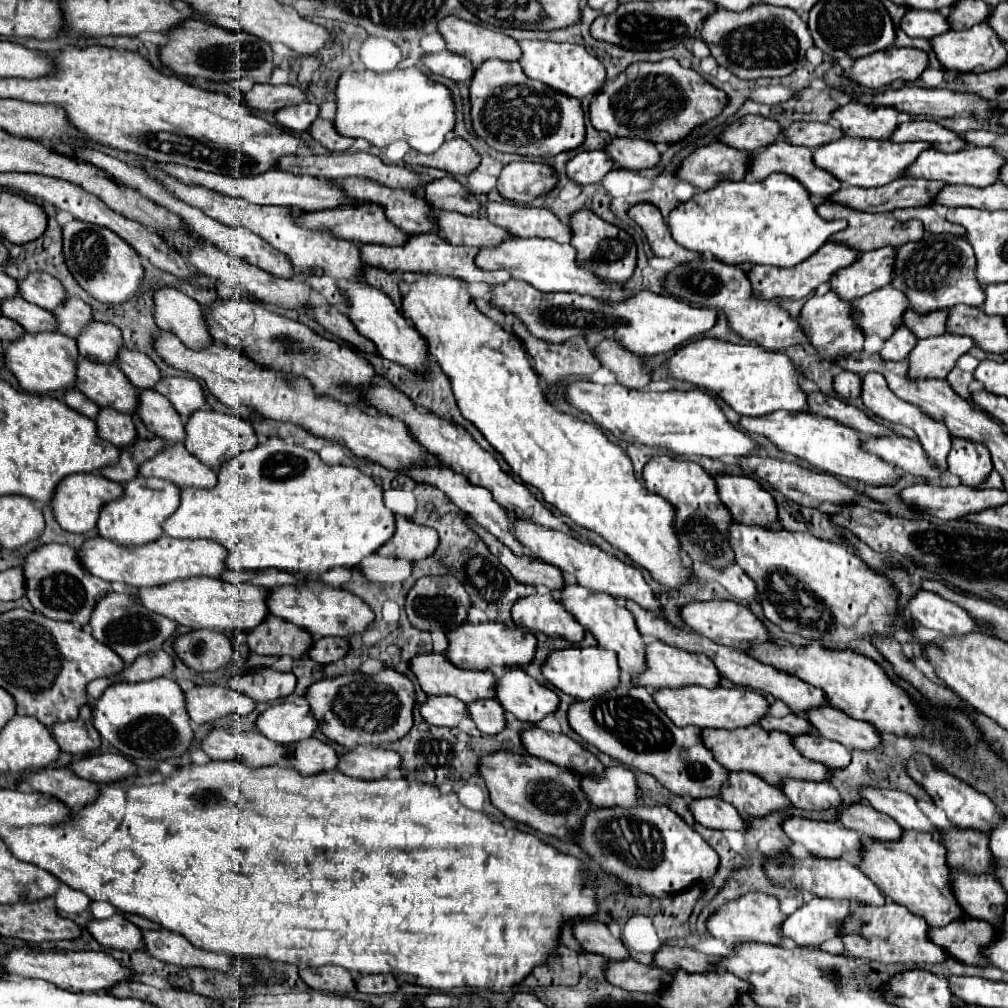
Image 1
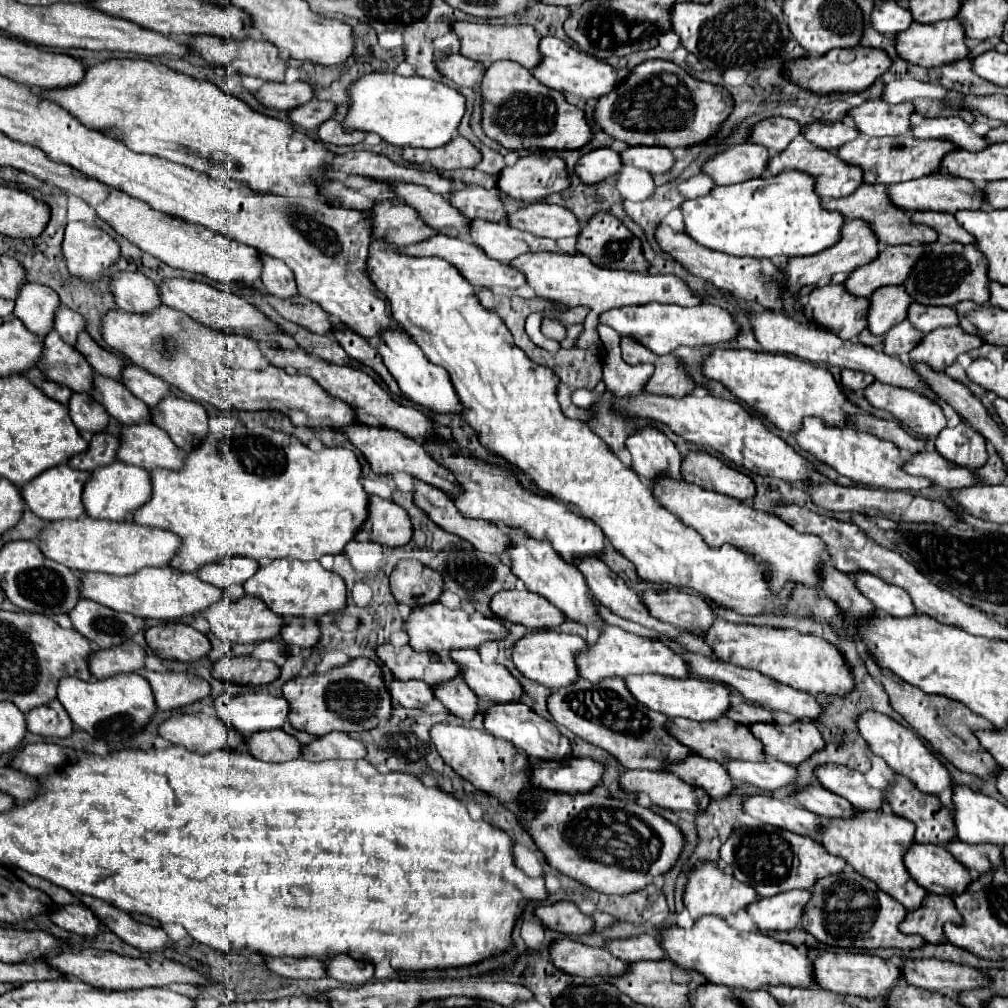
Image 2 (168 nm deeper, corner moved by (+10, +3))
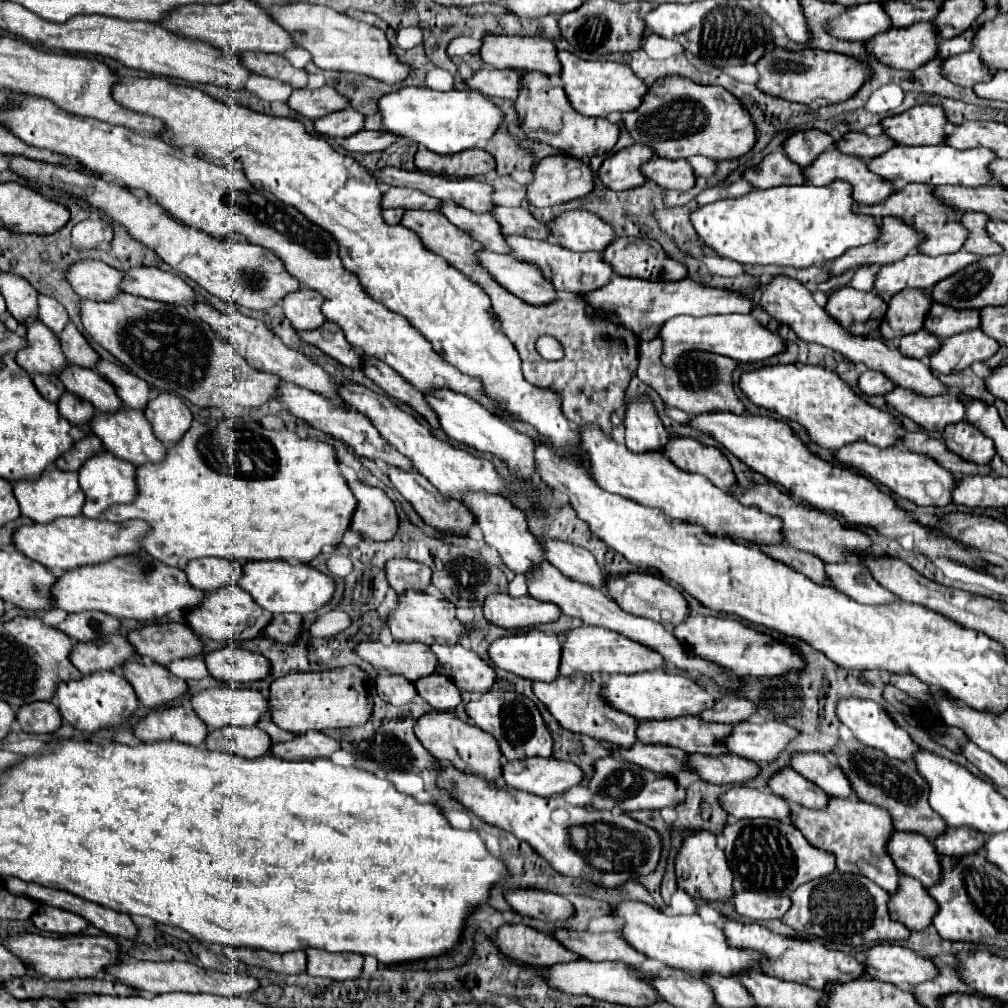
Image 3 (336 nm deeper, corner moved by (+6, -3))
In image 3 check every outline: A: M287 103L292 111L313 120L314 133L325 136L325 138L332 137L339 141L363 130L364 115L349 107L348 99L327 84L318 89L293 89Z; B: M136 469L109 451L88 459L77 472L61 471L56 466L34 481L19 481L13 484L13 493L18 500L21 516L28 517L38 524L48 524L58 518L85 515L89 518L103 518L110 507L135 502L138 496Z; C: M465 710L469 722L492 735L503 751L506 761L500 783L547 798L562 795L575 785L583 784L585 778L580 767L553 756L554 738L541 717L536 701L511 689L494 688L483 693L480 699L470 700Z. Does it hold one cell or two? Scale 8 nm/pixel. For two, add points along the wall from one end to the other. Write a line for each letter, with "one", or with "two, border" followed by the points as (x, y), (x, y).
A: two, border (349, 107), (334, 110), (323, 117), (313, 120)
B: two, border (77, 472), (79, 487), (84, 495), (82, 513)
C: two, border (553, 756), (537, 755), (506, 761)

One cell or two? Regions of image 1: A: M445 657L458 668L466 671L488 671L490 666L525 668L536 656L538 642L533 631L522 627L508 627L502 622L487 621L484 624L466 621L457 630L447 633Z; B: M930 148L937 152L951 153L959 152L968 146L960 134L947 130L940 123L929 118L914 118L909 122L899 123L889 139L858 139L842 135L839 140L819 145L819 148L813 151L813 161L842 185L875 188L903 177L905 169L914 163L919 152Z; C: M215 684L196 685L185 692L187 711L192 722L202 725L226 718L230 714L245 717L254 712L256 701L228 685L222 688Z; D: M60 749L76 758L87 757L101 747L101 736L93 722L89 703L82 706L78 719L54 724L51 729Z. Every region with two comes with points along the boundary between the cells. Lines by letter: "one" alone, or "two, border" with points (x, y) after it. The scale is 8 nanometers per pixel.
A: one
B: two, border (889, 139), (896, 142), (920, 140), (927, 142), (931, 147)
C: one
D: one

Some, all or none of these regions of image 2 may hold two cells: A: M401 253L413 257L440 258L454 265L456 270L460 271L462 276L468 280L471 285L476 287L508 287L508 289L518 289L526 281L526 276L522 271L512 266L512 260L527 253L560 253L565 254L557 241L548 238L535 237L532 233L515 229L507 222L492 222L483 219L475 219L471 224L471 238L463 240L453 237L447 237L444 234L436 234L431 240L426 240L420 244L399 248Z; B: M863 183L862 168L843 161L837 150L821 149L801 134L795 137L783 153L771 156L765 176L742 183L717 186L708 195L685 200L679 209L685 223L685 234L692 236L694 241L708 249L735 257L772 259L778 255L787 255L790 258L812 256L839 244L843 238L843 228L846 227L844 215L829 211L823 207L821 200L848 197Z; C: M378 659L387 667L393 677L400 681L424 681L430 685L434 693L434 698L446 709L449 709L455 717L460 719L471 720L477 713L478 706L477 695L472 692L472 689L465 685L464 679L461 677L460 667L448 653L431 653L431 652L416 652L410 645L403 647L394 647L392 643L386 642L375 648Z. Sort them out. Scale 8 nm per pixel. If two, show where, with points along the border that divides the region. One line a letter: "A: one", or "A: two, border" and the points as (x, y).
A: two, border (470, 239), (492, 258), (510, 262)
B: two, border (766, 175), (774, 175), (793, 169), (807, 172), (815, 179), (814, 188), (821, 199)
C: two, border (460, 676), (444, 680), (431, 688)

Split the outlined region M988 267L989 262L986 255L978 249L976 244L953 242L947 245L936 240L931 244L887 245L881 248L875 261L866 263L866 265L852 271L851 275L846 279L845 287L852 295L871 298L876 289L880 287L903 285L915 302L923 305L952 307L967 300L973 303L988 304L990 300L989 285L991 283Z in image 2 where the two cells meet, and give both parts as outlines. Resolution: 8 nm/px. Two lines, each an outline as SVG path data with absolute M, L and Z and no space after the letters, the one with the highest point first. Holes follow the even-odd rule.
M936 240L934 243L927 244L927 253L916 263L915 268L911 271L911 276L903 283L903 287L907 289L908 294L911 294L915 302L923 305L952 307L967 300L973 303L988 304L991 283L988 267L989 262L986 255L978 249L976 244L953 242L947 245Z
M927 244L883 246L875 261L852 271L845 287L852 295L871 298L880 287L903 285L926 253Z

